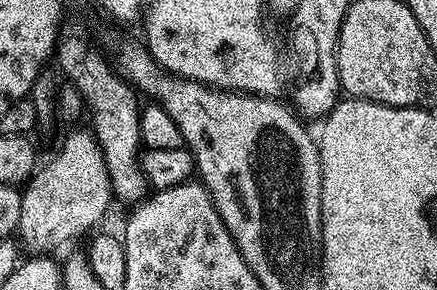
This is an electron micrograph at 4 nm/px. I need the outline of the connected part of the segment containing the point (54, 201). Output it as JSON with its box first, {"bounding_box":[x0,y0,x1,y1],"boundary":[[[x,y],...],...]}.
{"bounding_box":[16,129,114,256],"boundary":[[[92,129],[71,131],[62,140],[61,151],[44,166],[45,163],[24,183],[16,228],[23,246],[25,241],[24,249],[29,249],[33,256],[53,252],[56,246],[65,246],[80,234],[88,235],[94,229],[92,226],[108,212],[109,202],[114,201],[107,160]]]}

